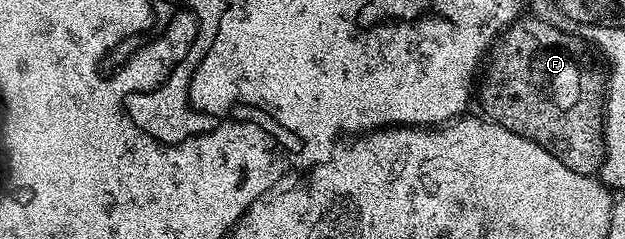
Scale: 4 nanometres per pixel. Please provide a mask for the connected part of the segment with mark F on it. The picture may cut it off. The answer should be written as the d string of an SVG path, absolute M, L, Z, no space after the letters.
M522 18L515 21L514 24L510 24L501 33L491 49L491 55L484 65L483 75L479 80L479 100L481 96L481 104L485 107L484 115L492 120L493 123L501 124L507 130L511 130L515 134L519 134L523 138L543 146L543 150L555 154L555 158L559 158L559 162L563 162L563 166L571 166L571 170L575 170L584 176L591 176L600 173L601 164L605 161L605 97L607 95L607 76L604 71L601 73L593 65L593 60L585 53L584 47L586 48L586 45L583 43L580 35L573 33L572 36L569 30L556 28L555 25L549 23L548 19L528 20L528 18Z

